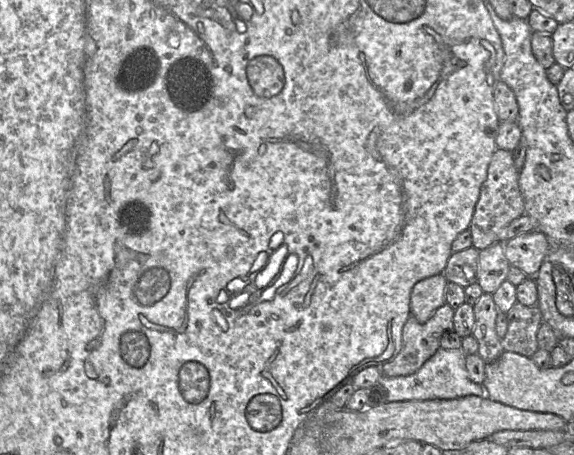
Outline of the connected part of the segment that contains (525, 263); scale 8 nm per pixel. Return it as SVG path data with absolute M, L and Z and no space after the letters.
M539 230L522 233L504 243L504 253L510 265L535 277L553 243Z

